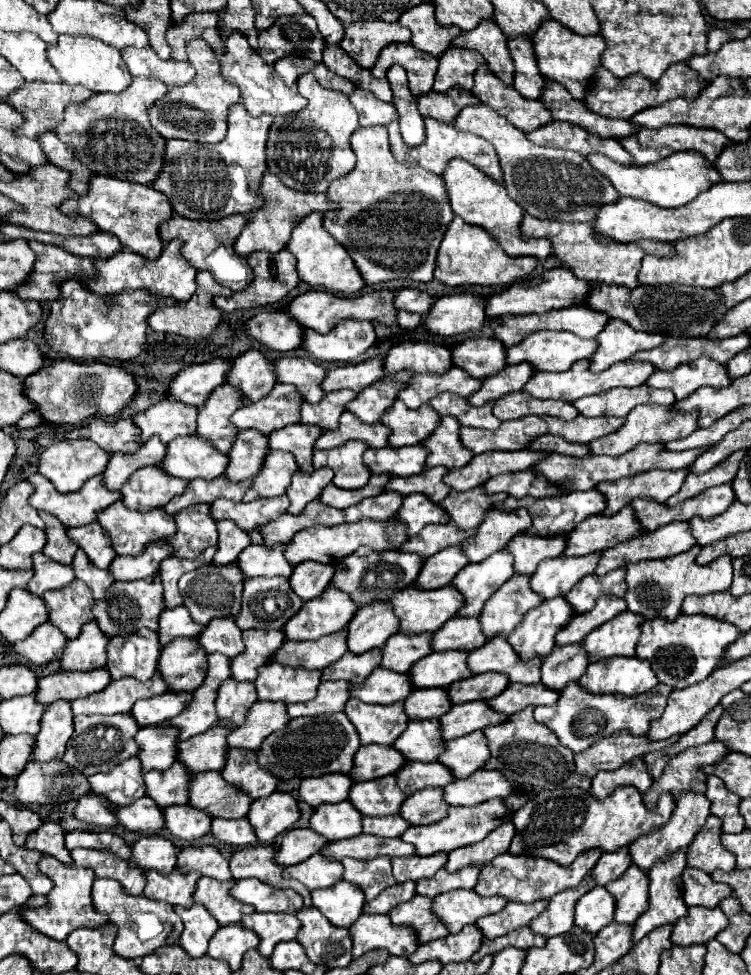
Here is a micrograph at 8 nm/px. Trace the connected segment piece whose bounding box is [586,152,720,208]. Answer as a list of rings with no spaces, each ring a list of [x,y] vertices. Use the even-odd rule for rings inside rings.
[[[676,152],[670,154],[668,158],[656,162],[656,164],[646,164],[646,166],[624,166],[614,162],[612,158],[604,154],[588,154],[586,160],[594,170],[604,174],[612,186],[618,190],[620,196],[630,196],[638,200],[646,200],[650,204],[662,206],[662,208],[678,208],[694,200],[700,192],[708,190],[712,182],[720,182],[720,176],[716,170],[698,154],[688,154],[688,152]]]

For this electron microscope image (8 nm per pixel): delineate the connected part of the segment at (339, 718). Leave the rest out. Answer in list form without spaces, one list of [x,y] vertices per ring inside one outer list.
[[[334,712],[334,714],[320,714],[312,718],[290,720],[284,726],[284,730],[276,730],[272,736],[268,736],[262,742],[258,750],[258,762],[260,762],[260,768],[268,770],[278,780],[324,776],[330,772],[348,774],[358,748],[360,748],[360,742],[354,726],[342,712]]]

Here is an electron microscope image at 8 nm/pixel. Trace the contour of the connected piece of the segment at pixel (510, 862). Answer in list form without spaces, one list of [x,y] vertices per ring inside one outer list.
[[[588,850],[588,852],[580,854],[580,858],[576,858],[576,862],[568,868],[556,866],[554,862],[548,862],[544,858],[502,854],[502,856],[496,856],[490,864],[486,864],[480,870],[480,878],[478,878],[474,892],[480,896],[502,896],[508,902],[524,902],[524,904],[530,904],[536,900],[548,900],[562,890],[578,886],[582,882],[582,878],[586,878],[590,874],[590,870],[598,862],[600,854],[602,854],[602,850]]]

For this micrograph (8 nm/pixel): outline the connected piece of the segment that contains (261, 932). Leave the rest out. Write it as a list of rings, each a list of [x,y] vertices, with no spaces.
[[[252,912],[244,916],[240,924],[244,926],[244,930],[256,932],[256,936],[260,938],[258,952],[264,954],[264,958],[272,956],[272,950],[278,942],[294,940],[300,928],[300,922],[296,922],[294,914],[280,914],[280,912],[266,912],[266,914]]]

